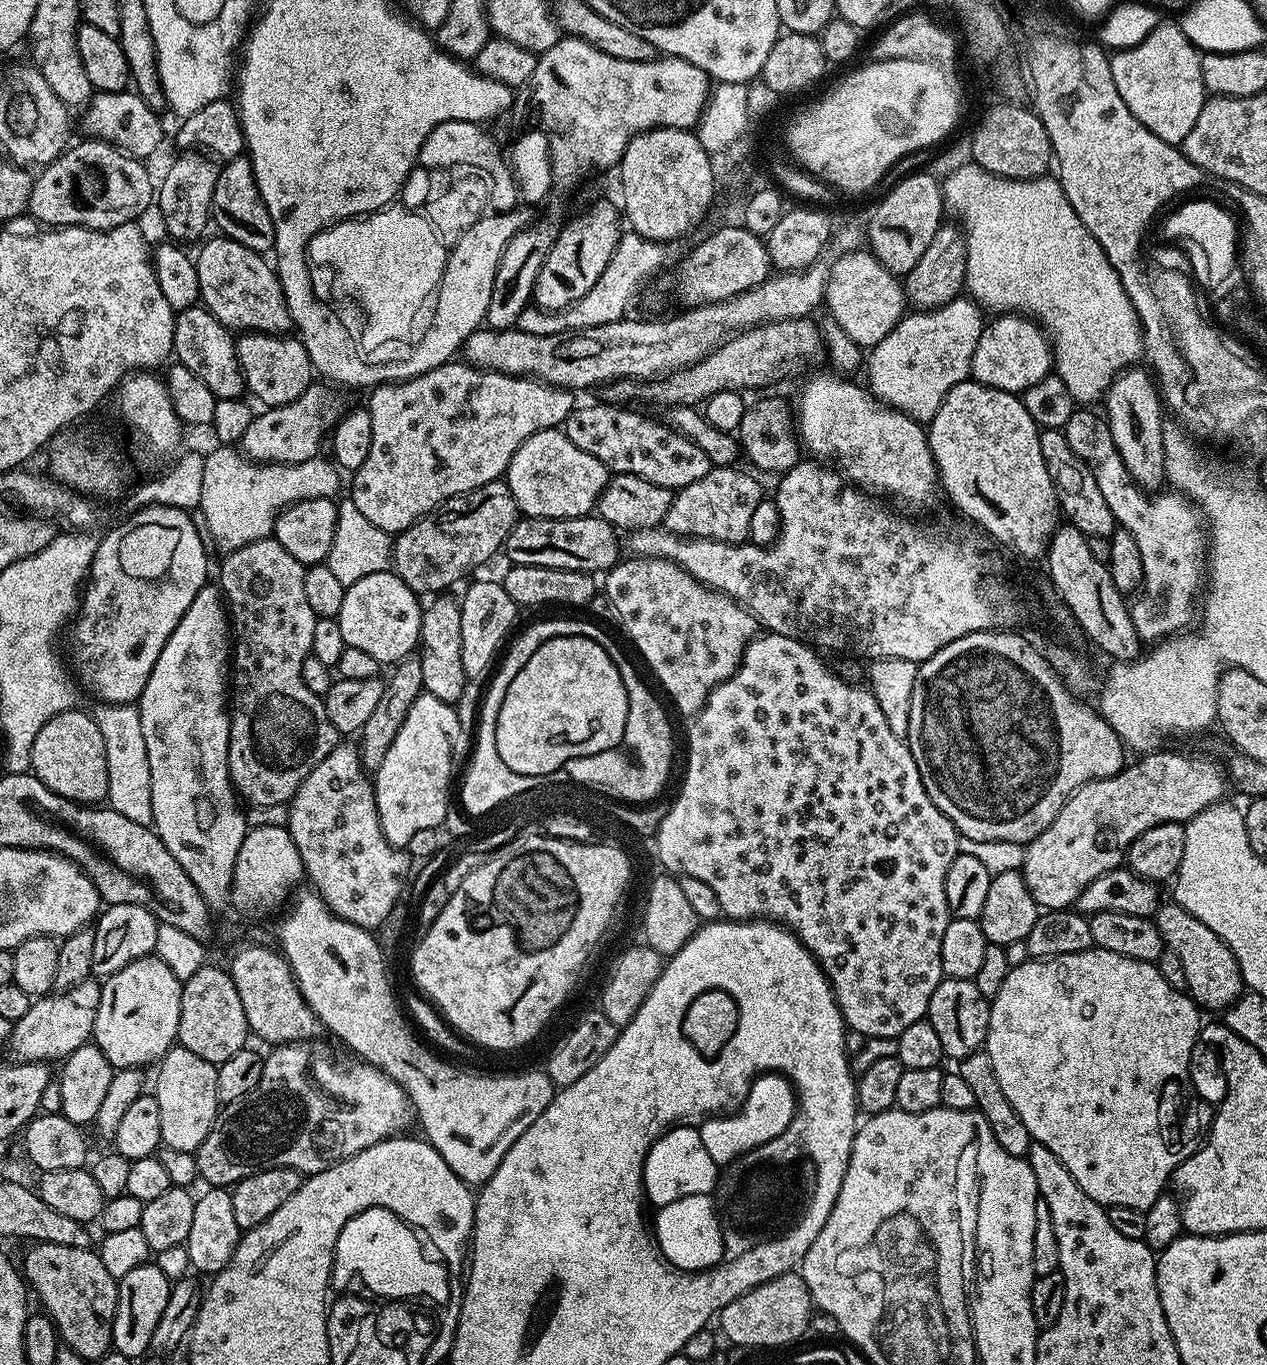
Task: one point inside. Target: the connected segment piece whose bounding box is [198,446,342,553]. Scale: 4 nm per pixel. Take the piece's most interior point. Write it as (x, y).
(241, 500)

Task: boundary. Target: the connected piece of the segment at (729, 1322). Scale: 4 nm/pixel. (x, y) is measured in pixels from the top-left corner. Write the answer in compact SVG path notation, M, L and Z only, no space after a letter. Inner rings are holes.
M793 1270L768 1282L756 1283L749 1292L734 1298L718 1313L719 1331L732 1344L740 1348L780 1348L792 1344L803 1332L809 1331L808 1323L814 1305L812 1295L799 1271Z

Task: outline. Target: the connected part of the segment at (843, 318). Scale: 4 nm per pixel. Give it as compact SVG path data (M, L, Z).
M871 251L845 252L835 259L831 261L824 291L827 315L832 316L834 322L838 322L838 326L842 326L842 330L846 330L846 334L850 334L861 348L871 350L886 338L886 334L890 334L890 330L894 330L900 317L905 315L903 283L876 261Z

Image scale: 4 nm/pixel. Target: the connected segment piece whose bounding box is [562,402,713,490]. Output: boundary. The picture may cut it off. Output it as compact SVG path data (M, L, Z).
M595 403L585 408L573 407L562 430L570 442L578 446L578 450L594 454L594 458L598 458L598 462L602 462L613 473L634 474L638 478L646 478L646 482L654 482L654 486L679 490L690 486L690 482L698 482L698 478L712 469L713 465L703 450L667 423L647 420L631 412L633 409L628 406Z

